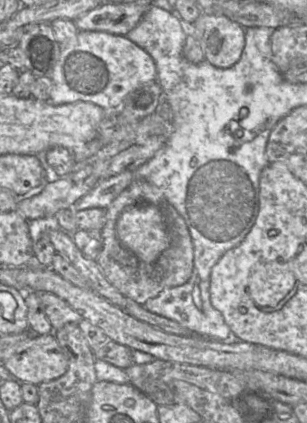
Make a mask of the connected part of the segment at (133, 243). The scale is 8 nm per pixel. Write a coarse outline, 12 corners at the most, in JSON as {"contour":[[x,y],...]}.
{"contour":[[153,204],[126,208],[116,224],[124,247],[154,262],[169,245]]}

